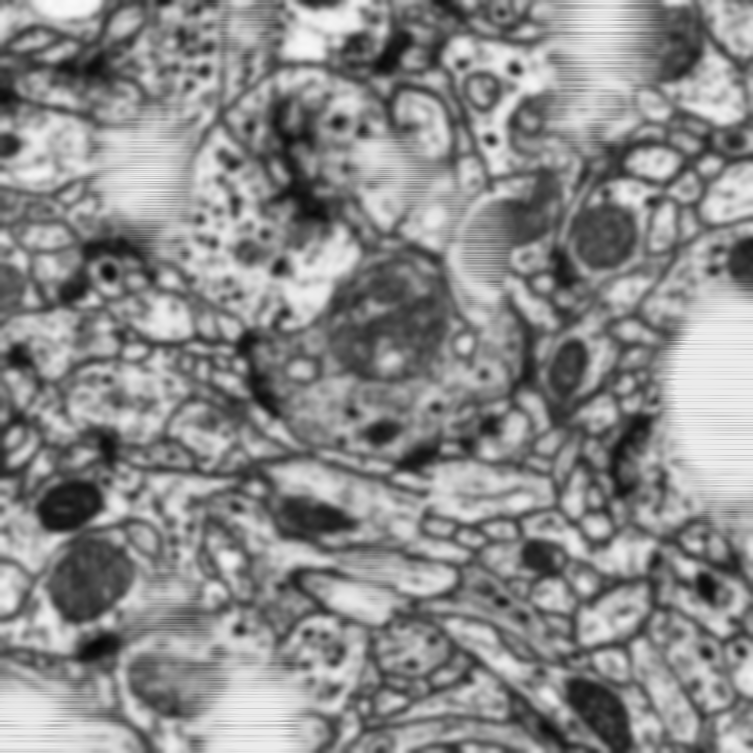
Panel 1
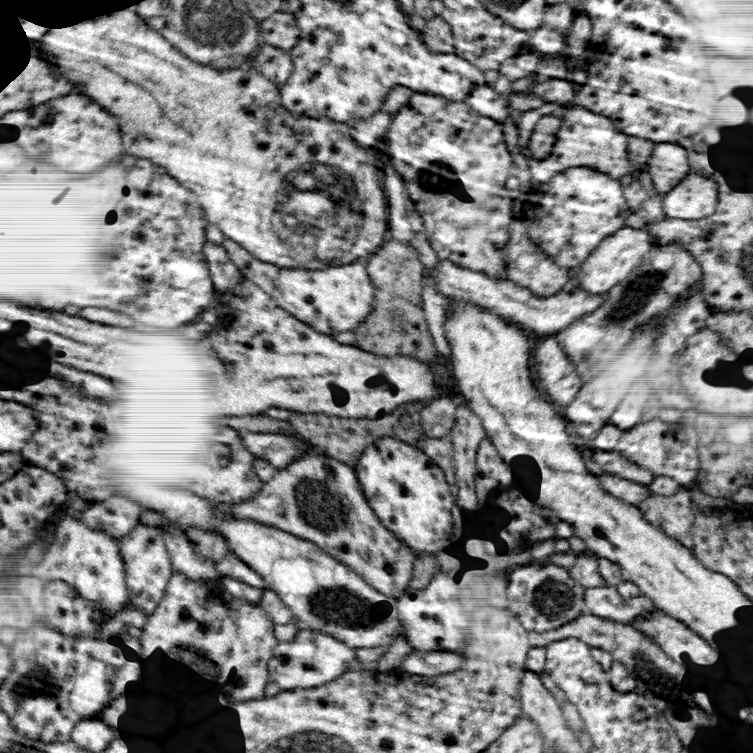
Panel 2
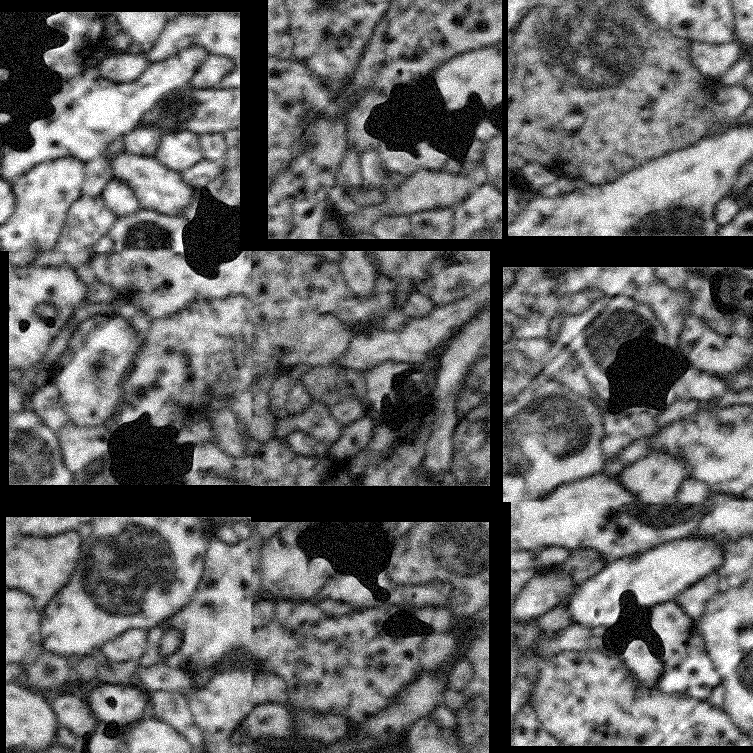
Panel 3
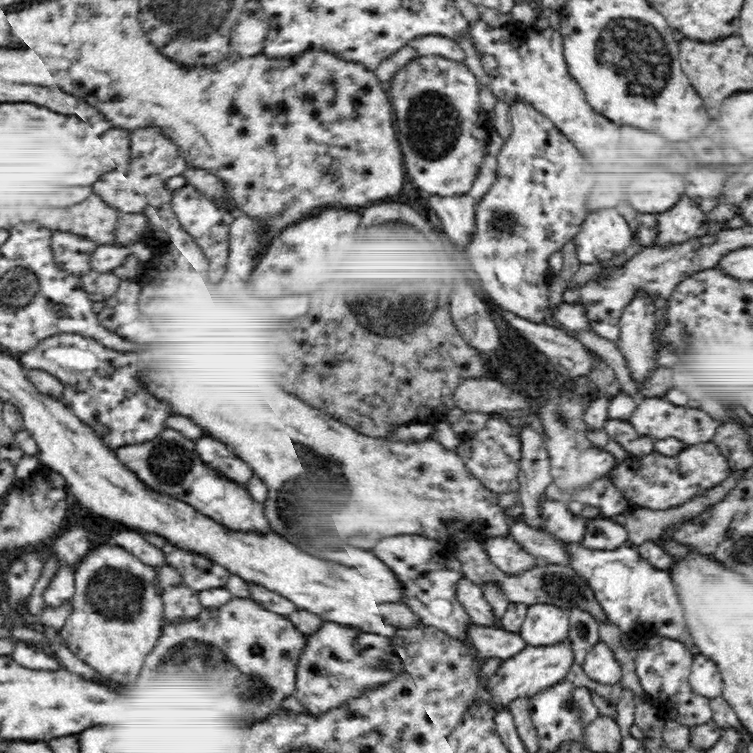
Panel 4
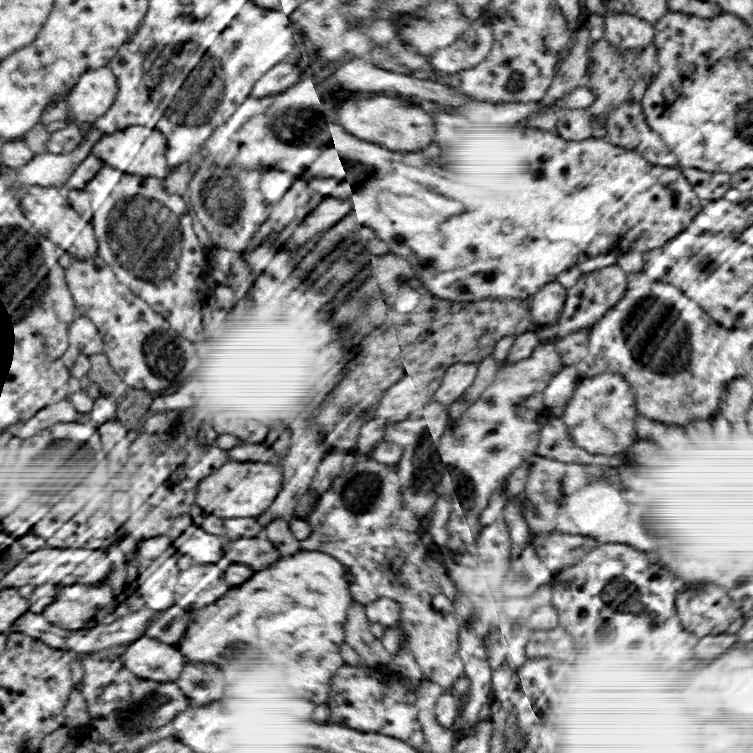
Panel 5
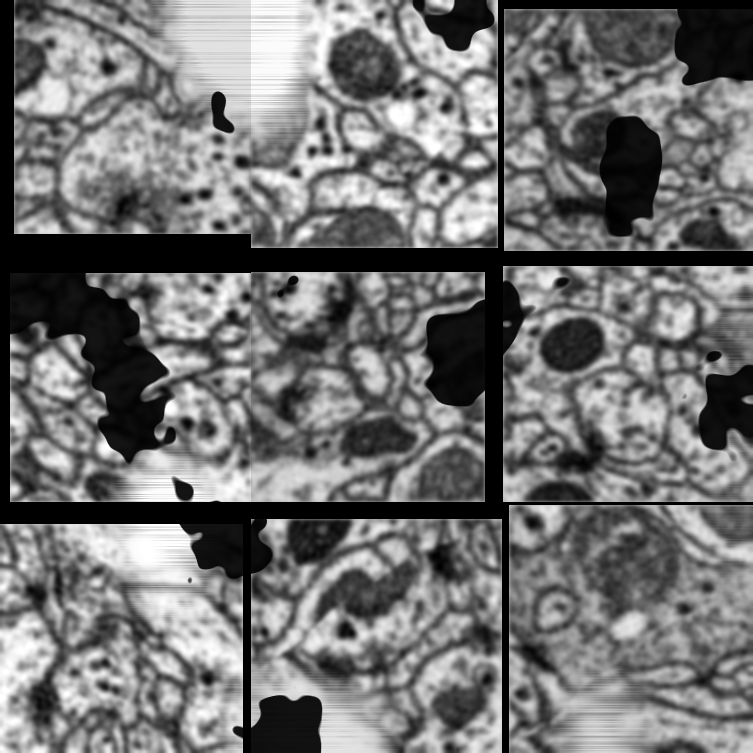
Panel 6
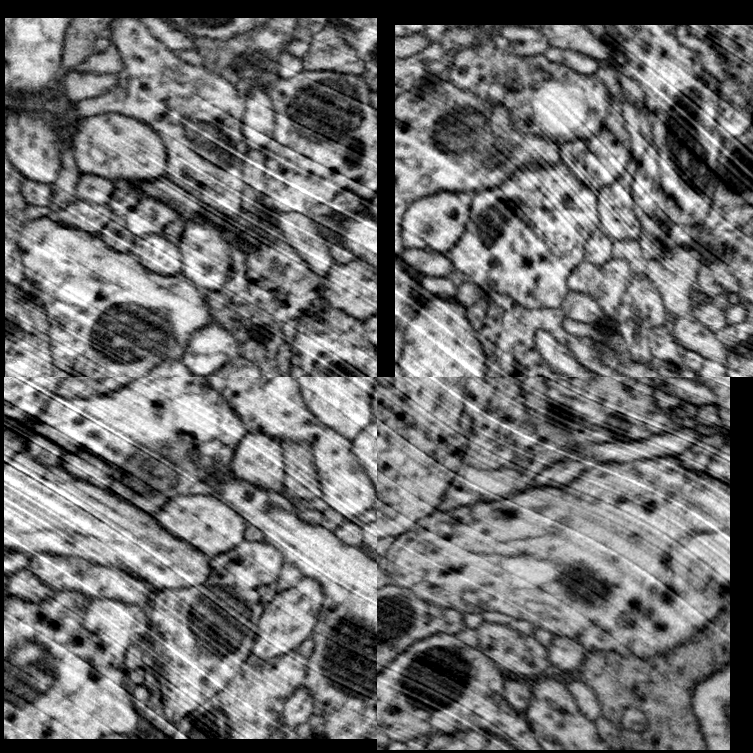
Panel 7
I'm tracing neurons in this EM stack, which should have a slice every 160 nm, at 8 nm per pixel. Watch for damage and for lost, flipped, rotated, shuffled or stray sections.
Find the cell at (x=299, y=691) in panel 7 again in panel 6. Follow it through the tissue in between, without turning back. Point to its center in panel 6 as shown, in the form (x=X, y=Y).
(x=691, y=124)

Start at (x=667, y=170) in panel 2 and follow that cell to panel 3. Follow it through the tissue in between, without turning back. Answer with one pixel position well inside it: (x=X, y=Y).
(x=129, y=645)

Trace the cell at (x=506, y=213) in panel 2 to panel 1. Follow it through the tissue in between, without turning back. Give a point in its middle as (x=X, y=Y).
(x=421, y=118)

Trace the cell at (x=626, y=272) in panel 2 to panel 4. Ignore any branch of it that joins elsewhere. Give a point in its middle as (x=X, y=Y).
(x=605, y=236)

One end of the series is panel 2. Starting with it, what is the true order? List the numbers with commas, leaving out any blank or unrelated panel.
2, 4, 3, 1, 6, 5, 7

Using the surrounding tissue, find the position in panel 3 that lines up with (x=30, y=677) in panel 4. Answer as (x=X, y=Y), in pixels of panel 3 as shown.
(x=714, y=423)

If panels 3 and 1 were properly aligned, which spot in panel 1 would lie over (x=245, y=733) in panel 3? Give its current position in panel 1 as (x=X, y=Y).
(x=542, y=194)

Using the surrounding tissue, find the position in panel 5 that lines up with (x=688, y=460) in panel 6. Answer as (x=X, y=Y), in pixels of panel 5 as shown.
(x=528, y=443)

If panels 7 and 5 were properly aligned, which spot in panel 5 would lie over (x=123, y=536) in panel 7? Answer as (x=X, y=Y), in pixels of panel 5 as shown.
(x=222, y=152)

